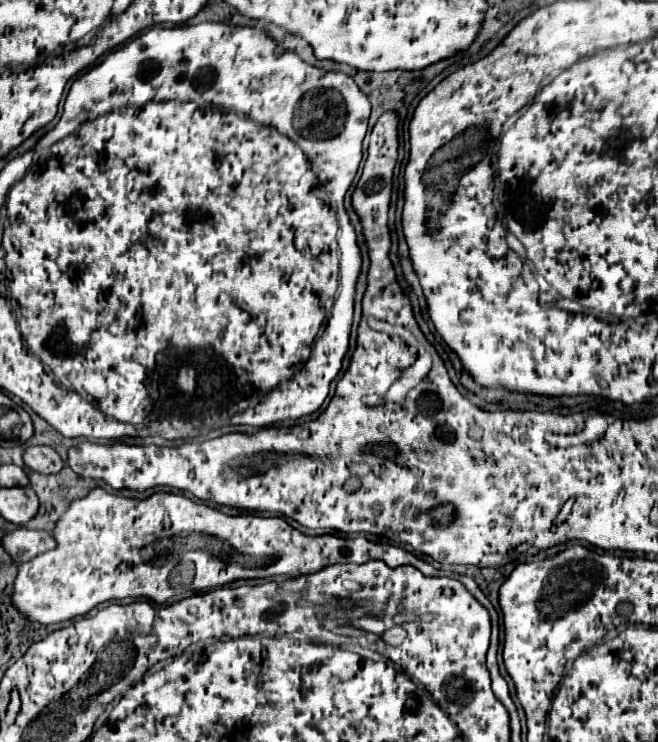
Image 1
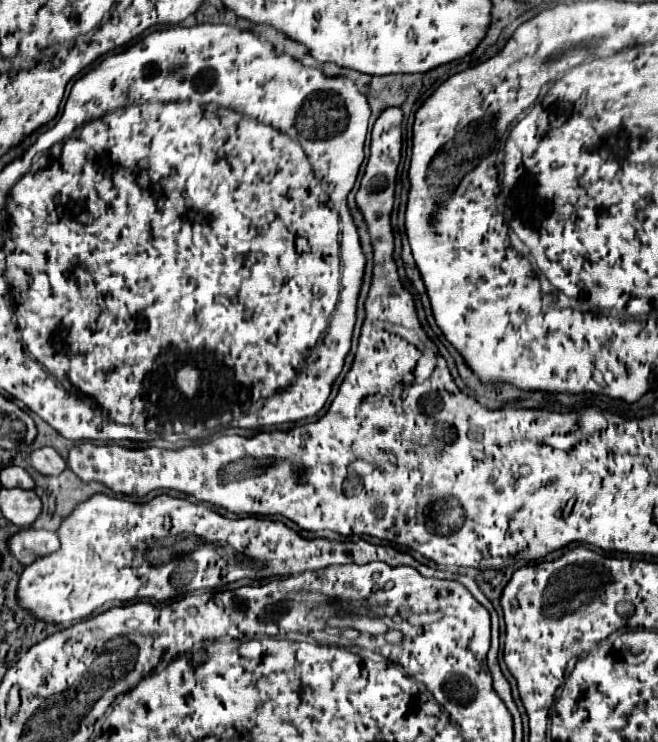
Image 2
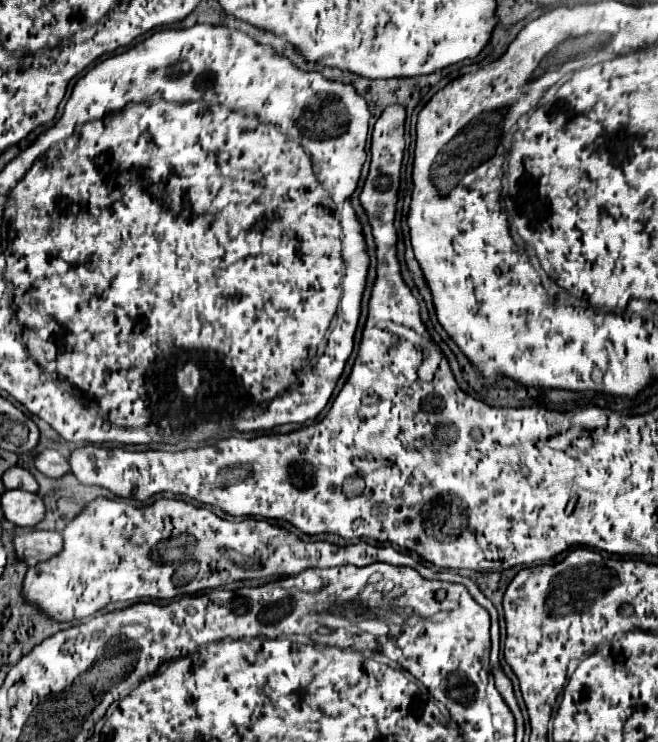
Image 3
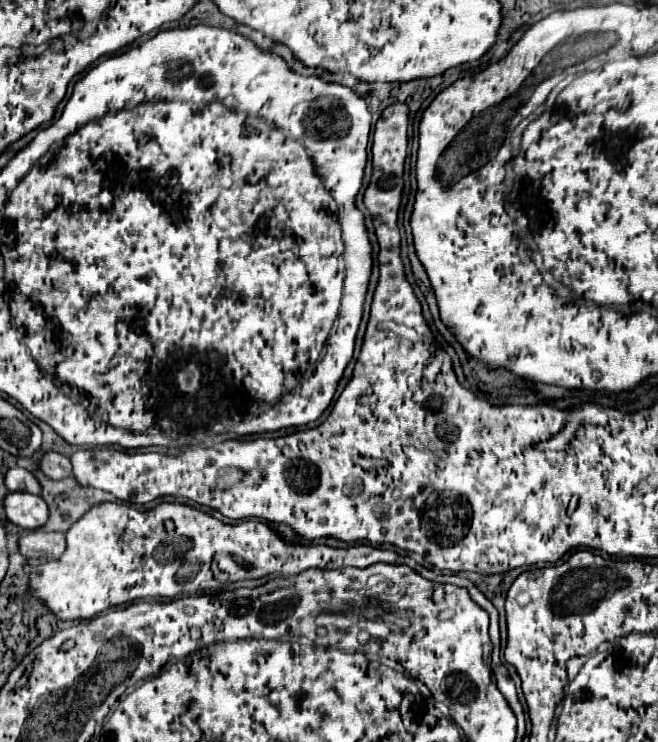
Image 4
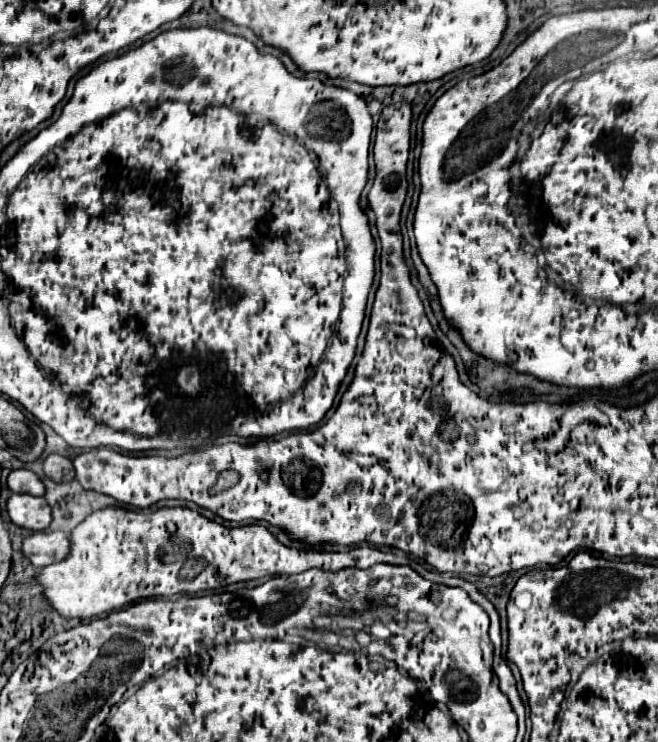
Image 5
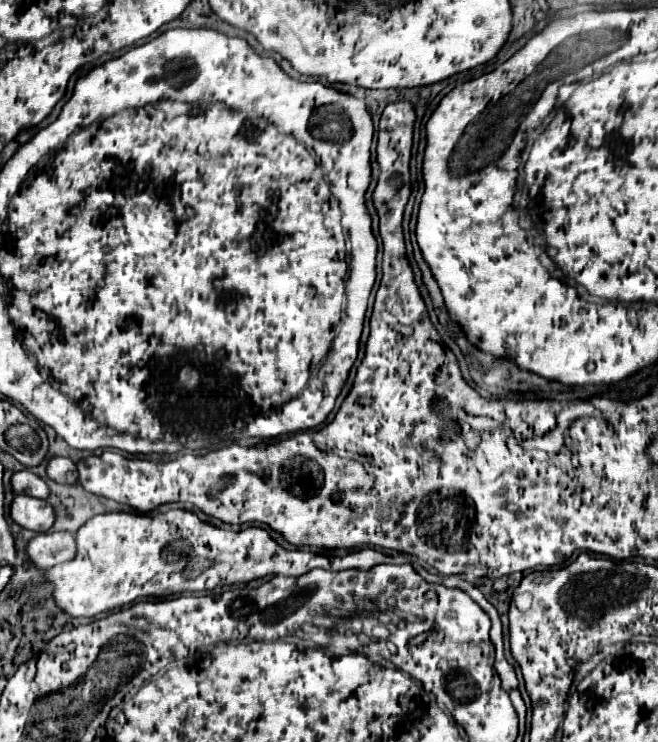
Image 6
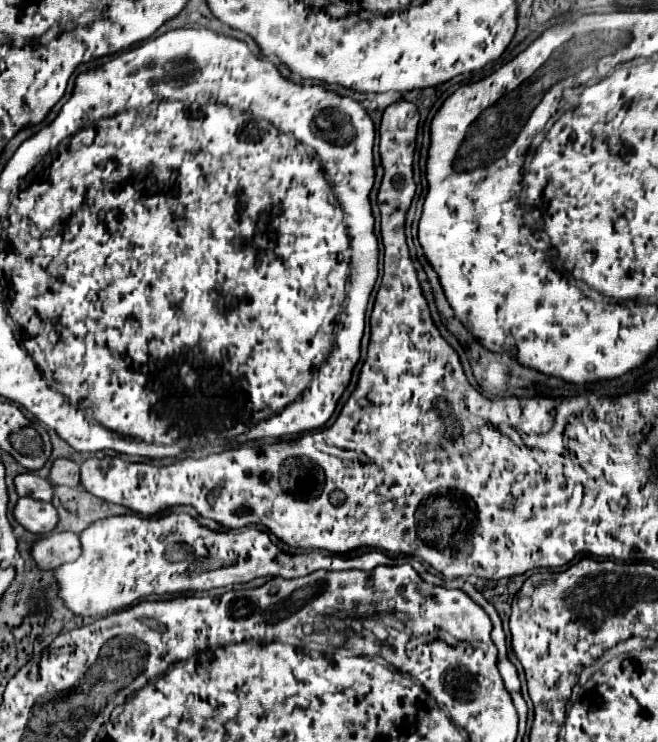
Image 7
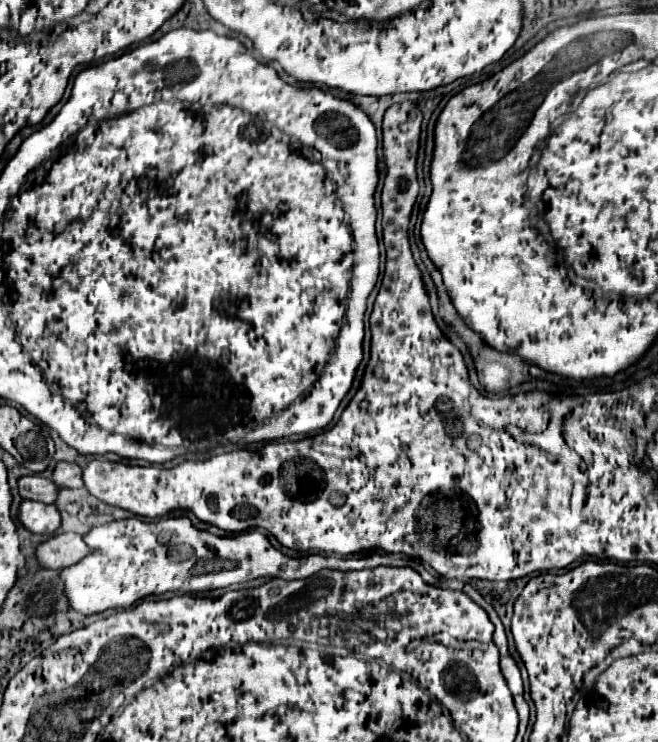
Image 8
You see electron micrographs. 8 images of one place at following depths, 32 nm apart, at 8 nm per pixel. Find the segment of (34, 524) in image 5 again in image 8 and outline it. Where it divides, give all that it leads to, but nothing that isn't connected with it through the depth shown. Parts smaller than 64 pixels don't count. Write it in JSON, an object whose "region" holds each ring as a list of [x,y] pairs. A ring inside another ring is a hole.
{"region":[[[22,500],[18,508],[18,520],[34,534],[52,534],[60,526],[60,514],[54,504],[42,504],[36,500]]]}

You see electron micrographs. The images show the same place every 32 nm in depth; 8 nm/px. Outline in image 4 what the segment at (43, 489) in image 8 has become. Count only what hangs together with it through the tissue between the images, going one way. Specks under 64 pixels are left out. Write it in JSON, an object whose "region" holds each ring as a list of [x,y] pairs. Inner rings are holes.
{"region":[[[14,466],[6,472],[4,476],[4,484],[8,490],[26,490],[30,494],[40,494],[40,486],[38,486],[38,480],[32,472],[20,468],[20,466]]]}

